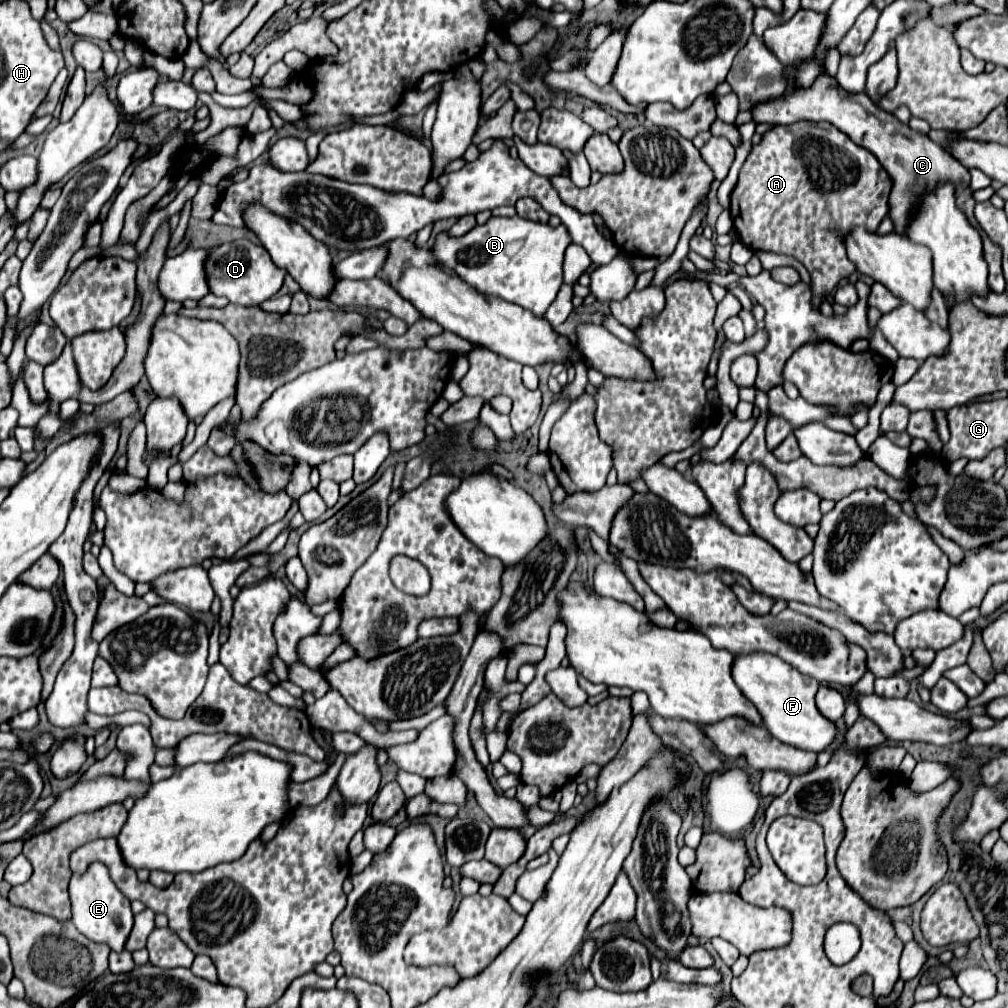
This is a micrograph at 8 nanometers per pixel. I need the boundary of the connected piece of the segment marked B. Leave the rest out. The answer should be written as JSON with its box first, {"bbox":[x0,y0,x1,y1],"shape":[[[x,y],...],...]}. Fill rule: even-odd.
{"bbox":[432,216,572,316],"shape":[[[492,216],[486,224],[474,226],[458,238],[450,238],[448,232],[440,232],[434,240],[432,254],[442,266],[452,268],[478,294],[496,296],[532,310],[536,316],[544,316],[562,286],[562,258],[570,242],[572,240],[564,224],[552,228],[550,224],[530,222],[520,216]]]}

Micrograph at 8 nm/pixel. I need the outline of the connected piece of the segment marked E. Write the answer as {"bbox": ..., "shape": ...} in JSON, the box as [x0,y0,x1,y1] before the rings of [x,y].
{"bbox":[68,862,134,952],"shape":[[[96,862],[88,868],[86,874],[72,874],[68,890],[72,900],[72,924],[90,940],[108,944],[114,952],[122,952],[134,924],[134,914],[130,910],[130,900],[116,888],[108,868]]]}

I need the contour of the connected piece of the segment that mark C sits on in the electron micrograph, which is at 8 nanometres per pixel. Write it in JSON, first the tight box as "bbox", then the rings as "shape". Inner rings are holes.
{"bbox":[750,66,976,234],"shape":[[[822,66],[822,74],[816,78],[812,88],[794,90],[794,94],[782,94],[778,98],[770,98],[770,102],[760,102],[750,110],[754,114],[754,122],[768,122],[768,124],[794,124],[798,120],[812,120],[820,122],[826,120],[834,124],[838,130],[846,132],[858,146],[870,150],[884,170],[892,178],[892,192],[890,192],[890,220],[894,222],[894,232],[906,234],[912,214],[918,212],[922,198],[930,194],[938,184],[954,182],[956,188],[956,204],[976,204],[970,190],[970,174],[966,166],[954,162],[950,154],[938,144],[934,144],[926,134],[918,134],[912,128],[900,124],[894,114],[888,114],[870,102],[866,94],[846,94],[834,78]]]}

